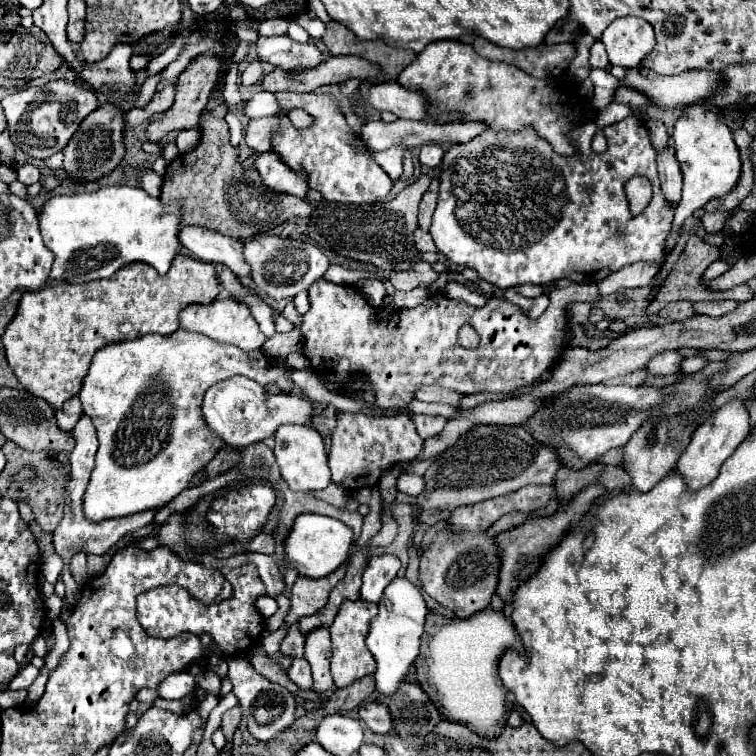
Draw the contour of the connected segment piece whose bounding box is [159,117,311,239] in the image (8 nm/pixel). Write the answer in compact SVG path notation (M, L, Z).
M203 117L201 131L203 135L199 145L191 153L179 155L167 167L167 173L163 177L159 199L163 205L169 205L171 201L179 203L181 227L201 225L211 227L227 237L249 239L253 235L271 231L289 219L309 217L311 205L307 201L269 191L265 185L261 185L259 173L255 169L243 173L237 149L229 143L229 127L225 119Z

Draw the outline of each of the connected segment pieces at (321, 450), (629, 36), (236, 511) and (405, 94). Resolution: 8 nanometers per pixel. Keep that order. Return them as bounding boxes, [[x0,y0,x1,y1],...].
[[275,425,331,491],[603,17,655,67],[205,483,275,541],[369,81,431,121]]

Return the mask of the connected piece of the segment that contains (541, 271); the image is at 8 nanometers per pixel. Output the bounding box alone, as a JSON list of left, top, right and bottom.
[429,115,675,289]

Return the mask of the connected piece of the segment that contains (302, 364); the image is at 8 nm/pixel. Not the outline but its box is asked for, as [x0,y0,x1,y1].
[285,350,308,369]

